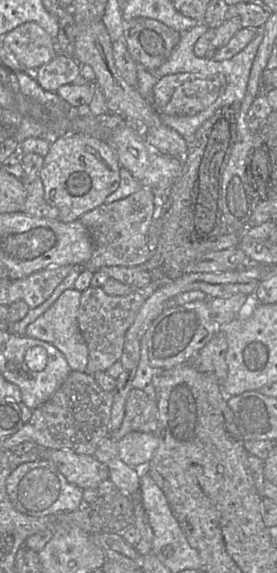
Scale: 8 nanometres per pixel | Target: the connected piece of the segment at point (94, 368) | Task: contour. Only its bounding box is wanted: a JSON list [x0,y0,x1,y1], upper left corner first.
[77,287,145,372]

